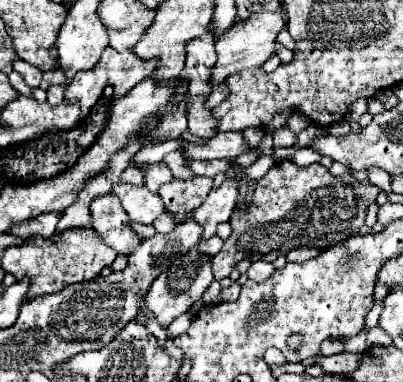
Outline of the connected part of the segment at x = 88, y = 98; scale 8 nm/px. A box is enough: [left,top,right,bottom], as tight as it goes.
[66,47,158,119]

